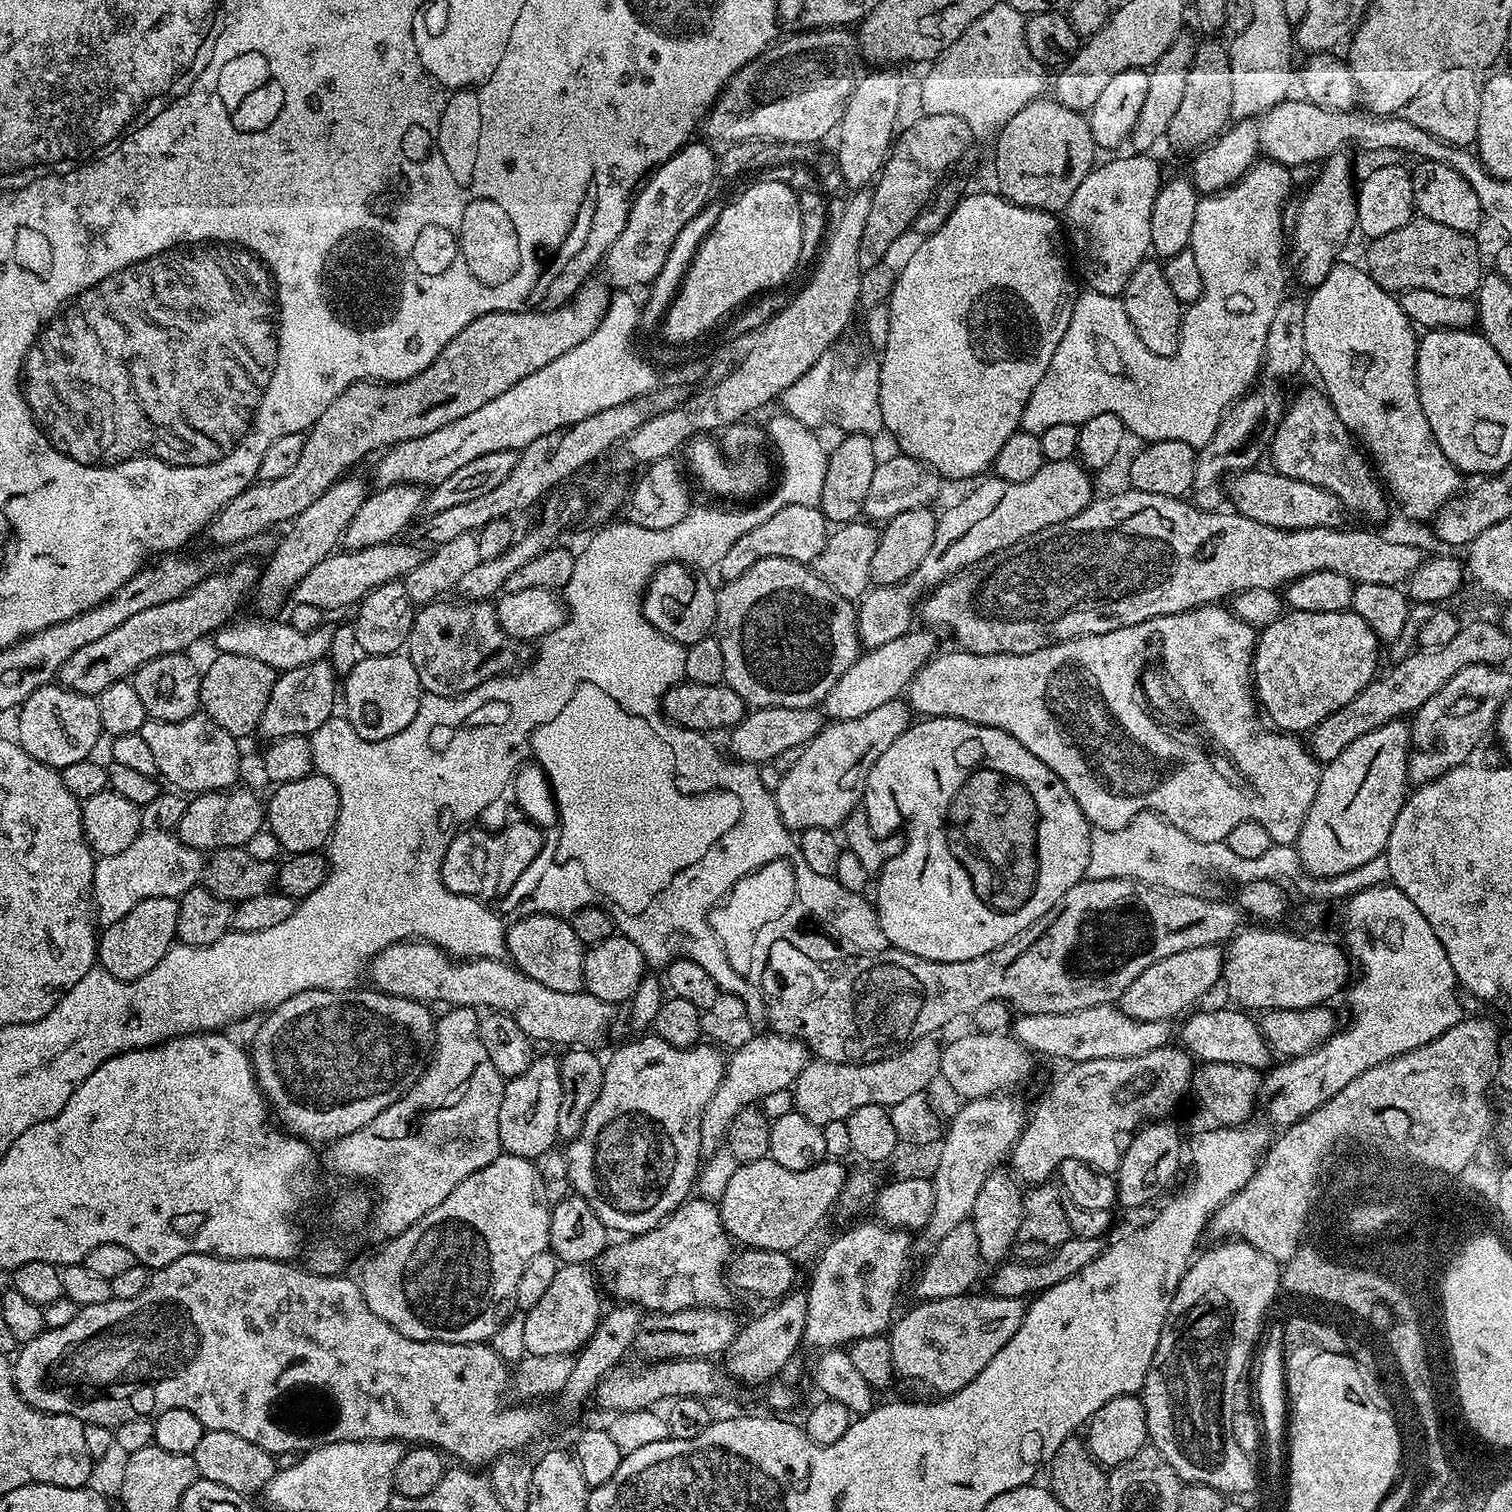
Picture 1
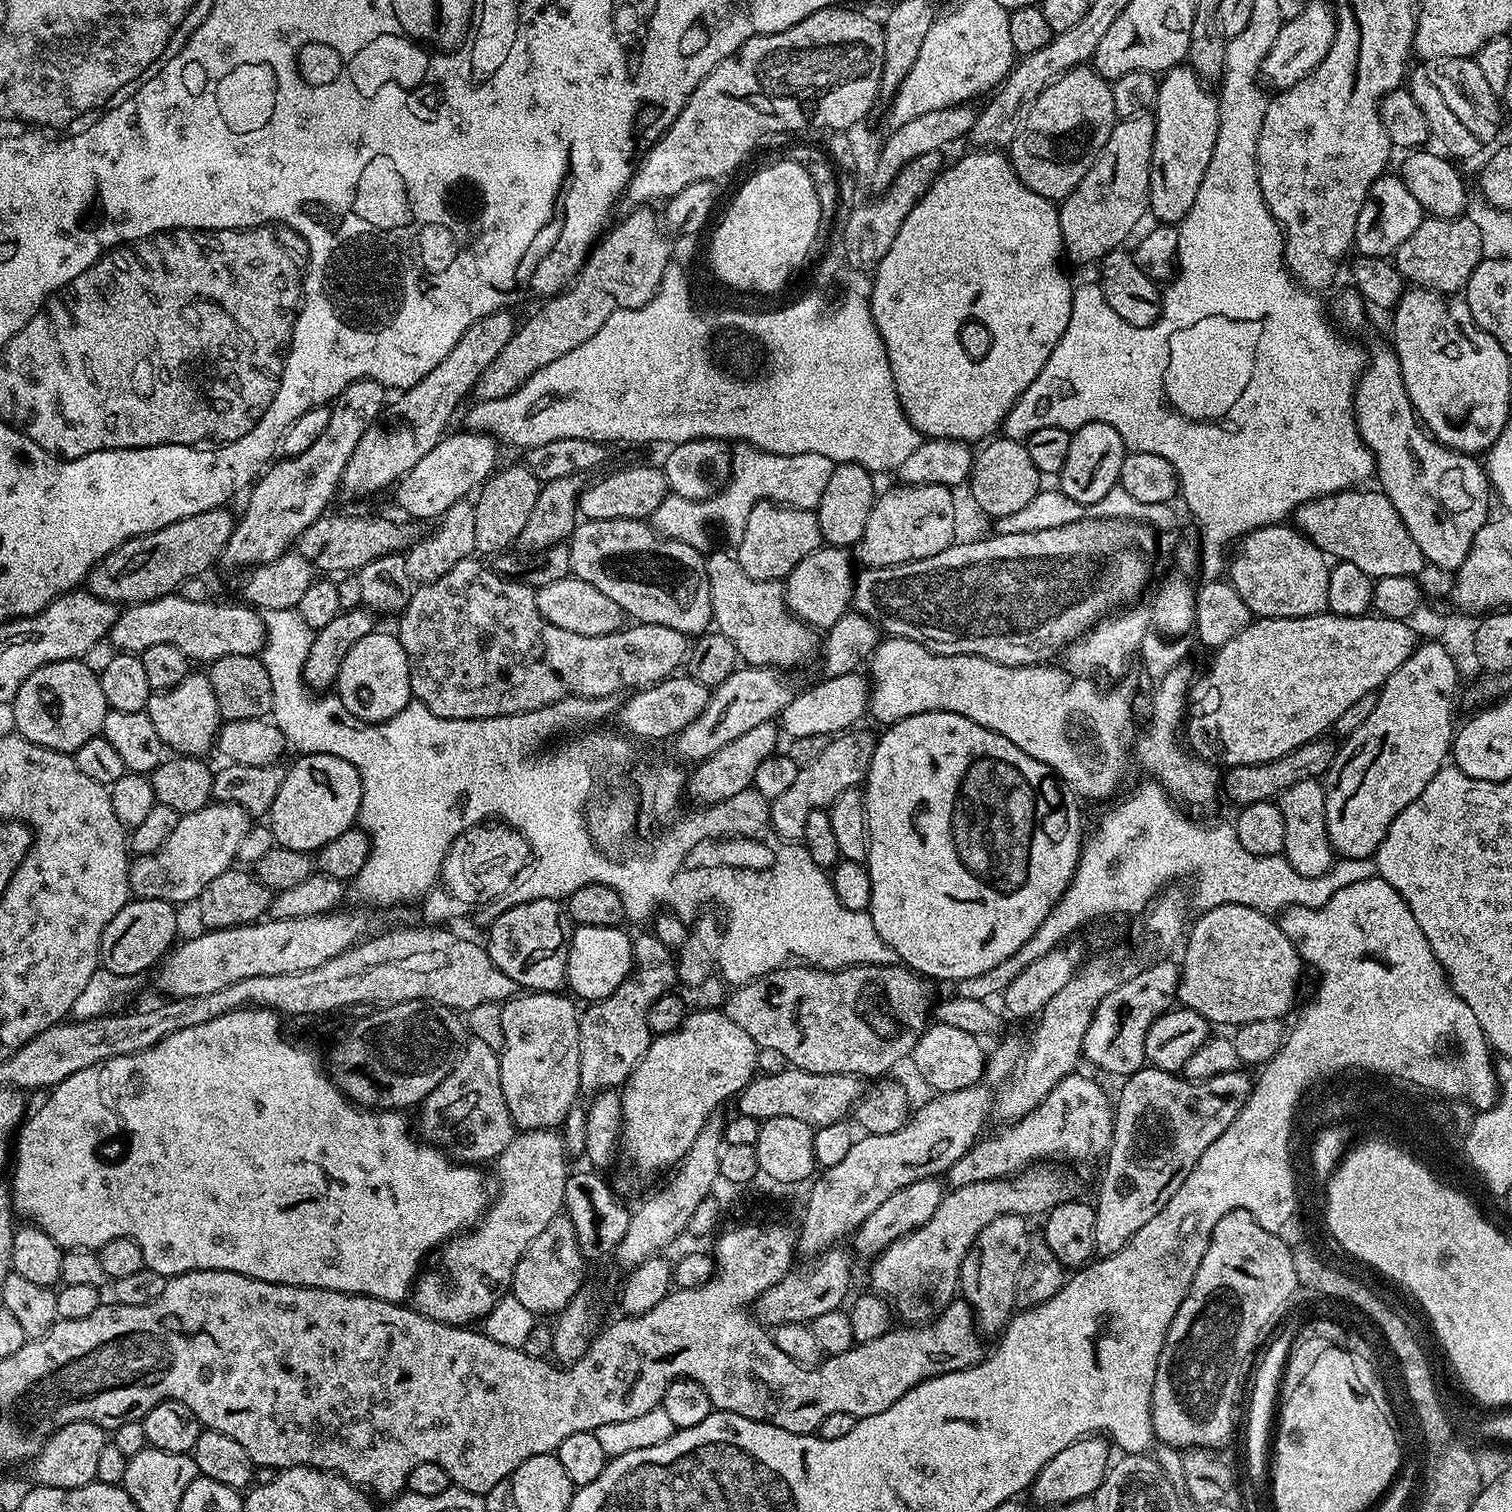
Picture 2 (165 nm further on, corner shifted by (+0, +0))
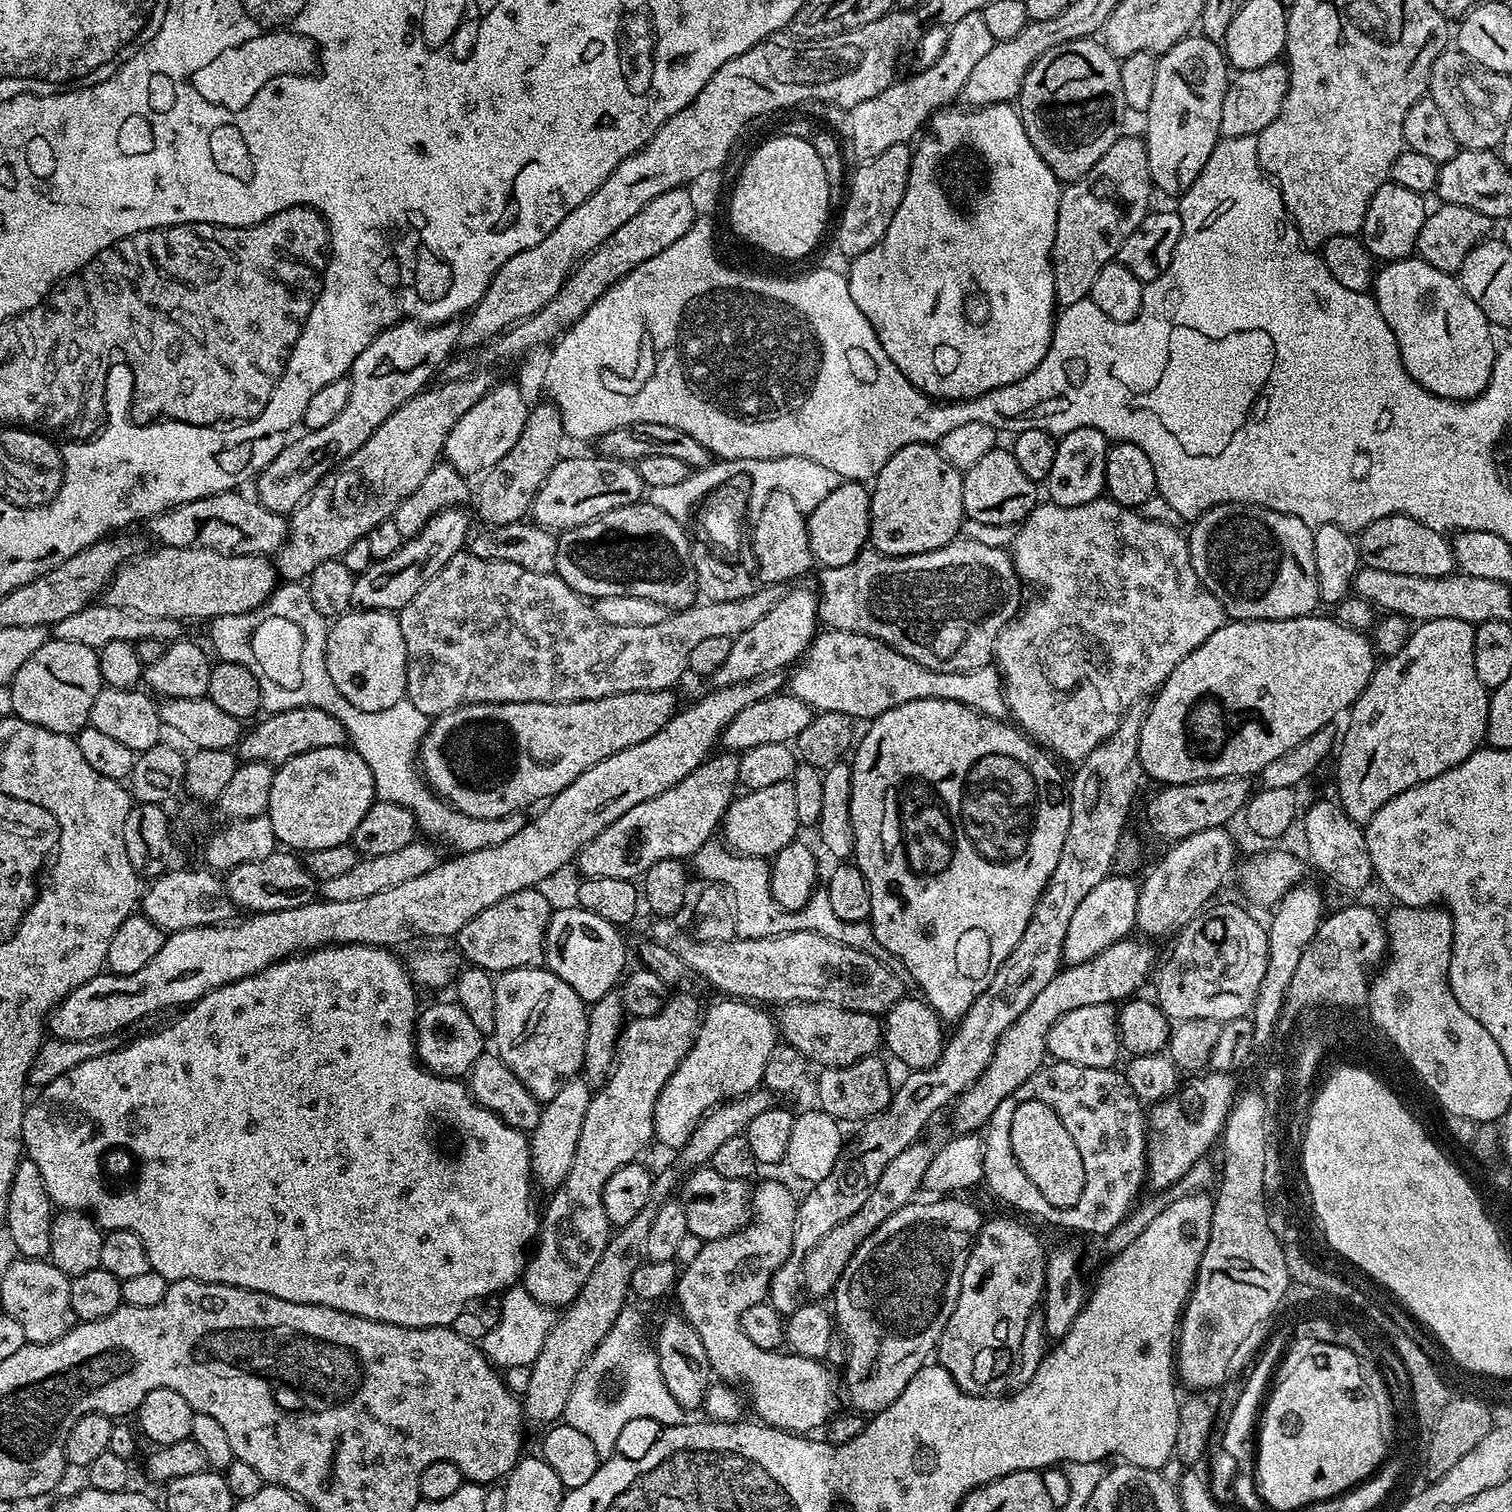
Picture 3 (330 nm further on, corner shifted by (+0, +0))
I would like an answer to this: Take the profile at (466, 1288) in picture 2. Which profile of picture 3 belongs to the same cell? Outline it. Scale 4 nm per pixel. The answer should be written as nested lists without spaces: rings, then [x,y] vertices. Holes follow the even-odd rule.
[[[577,1078],[566,1082],[554,1099],[541,1107],[538,1126],[530,1133],[532,1150],[532,1174],[537,1185],[545,1188],[545,1193],[556,1191],[574,1162],[574,1150],[578,1150],[578,1134],[582,1134],[582,1121],[586,1118],[588,1103],[592,1101],[593,1089],[588,1080]]]

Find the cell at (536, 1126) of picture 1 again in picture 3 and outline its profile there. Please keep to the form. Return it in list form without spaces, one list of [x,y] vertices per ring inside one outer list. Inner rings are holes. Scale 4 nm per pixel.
[[[544,966],[515,968],[499,973],[495,981],[494,1051],[536,1100],[550,1101],[566,1082],[577,1079],[584,1067],[589,1011],[586,1001]]]

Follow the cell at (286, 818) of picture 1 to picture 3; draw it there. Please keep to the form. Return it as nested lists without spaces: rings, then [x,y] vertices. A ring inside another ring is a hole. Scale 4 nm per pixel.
[[[351,746],[342,748],[311,748],[306,754],[298,754],[273,771],[273,784],[266,815],[281,845],[292,850],[304,848],[305,853],[322,850],[326,846],[347,844],[359,822],[377,799],[376,787],[370,766]]]

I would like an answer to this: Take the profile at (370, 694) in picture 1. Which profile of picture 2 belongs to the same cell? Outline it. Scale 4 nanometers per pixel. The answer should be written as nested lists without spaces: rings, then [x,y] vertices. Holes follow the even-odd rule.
[[[373,630],[354,646],[342,658],[342,666],[338,670],[338,678],[334,685],[335,695],[340,697],[342,706],[350,710],[359,720],[367,724],[383,724],[385,720],[394,718],[413,699],[410,686],[410,670],[408,655],[400,645],[399,635]]]

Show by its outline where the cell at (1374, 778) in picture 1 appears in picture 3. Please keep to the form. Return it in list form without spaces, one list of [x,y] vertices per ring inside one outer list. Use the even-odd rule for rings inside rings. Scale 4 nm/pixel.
[[[1434,618],[1433,620],[1417,623],[1409,631],[1408,641],[1402,646],[1402,650],[1398,650],[1393,656],[1387,657],[1372,673],[1366,690],[1362,690],[1362,694],[1350,709],[1350,715],[1347,717],[1347,719],[1349,718],[1348,729],[1342,732],[1342,739],[1338,744],[1340,757],[1336,760],[1336,793],[1334,793],[1334,796],[1340,807],[1343,808],[1344,813],[1351,820],[1357,822],[1368,821],[1375,812],[1382,810],[1382,806],[1386,806],[1386,802],[1390,802],[1390,798],[1394,798],[1398,794],[1402,794],[1430,778],[1438,778],[1438,774],[1458,766],[1466,758],[1470,758],[1470,754],[1474,754],[1476,749],[1485,743],[1488,734],[1488,701],[1490,692],[1489,689],[1482,686],[1482,682],[1478,682],[1478,670],[1474,670],[1475,637],[1476,625],[1470,622],[1462,622],[1462,618]]]

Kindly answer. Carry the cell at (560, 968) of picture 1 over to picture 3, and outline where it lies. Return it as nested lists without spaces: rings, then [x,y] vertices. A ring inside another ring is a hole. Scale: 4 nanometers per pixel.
[[[539,887],[518,890],[494,906],[486,906],[482,914],[470,918],[454,937],[459,955],[469,965],[484,968],[489,974],[509,972],[515,968],[535,968],[544,964],[544,939],[554,911]]]

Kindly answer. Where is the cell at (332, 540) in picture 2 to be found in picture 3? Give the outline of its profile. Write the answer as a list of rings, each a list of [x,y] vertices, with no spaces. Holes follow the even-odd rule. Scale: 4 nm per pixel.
[[[233,490],[219,492],[206,498],[198,498],[194,502],[178,504],[159,512],[147,521],[146,528],[156,535],[156,544],[166,548],[213,548],[218,554],[227,556],[268,556],[284,545],[288,538],[288,520],[281,513],[271,512],[265,504],[251,495],[243,496],[243,491]]]

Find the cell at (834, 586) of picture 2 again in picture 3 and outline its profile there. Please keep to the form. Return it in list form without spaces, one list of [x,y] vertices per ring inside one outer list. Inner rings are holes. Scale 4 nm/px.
[[[800,586],[789,587],[759,622],[754,622],[750,630],[732,641],[726,662],[722,662],[722,666],[710,677],[715,687],[725,688],[728,684],[740,684],[743,680],[779,673],[779,668],[787,669],[803,657],[818,631],[820,605],[813,593],[811,596],[806,589],[796,587]]]

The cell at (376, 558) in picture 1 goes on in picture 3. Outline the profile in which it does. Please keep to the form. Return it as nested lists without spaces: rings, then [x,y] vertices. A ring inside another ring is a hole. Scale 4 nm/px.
[[[160,546],[155,550],[157,552],[151,552],[151,550],[145,551],[143,554],[137,556],[136,559],[128,561],[128,563],[122,565],[117,570],[115,576],[112,577],[112,581],[108,583],[108,587],[102,593],[103,603],[125,608],[126,610],[134,610],[139,616],[149,616],[150,618],[170,618],[171,620],[179,620],[181,622],[187,622],[187,620],[205,620],[205,622],[211,622],[219,620],[221,616],[233,616],[234,614],[253,612],[256,608],[267,604],[269,596],[278,587],[276,565],[268,556],[227,556],[226,554],[218,554],[213,548],[202,548],[199,546],[195,548],[166,548]]]

